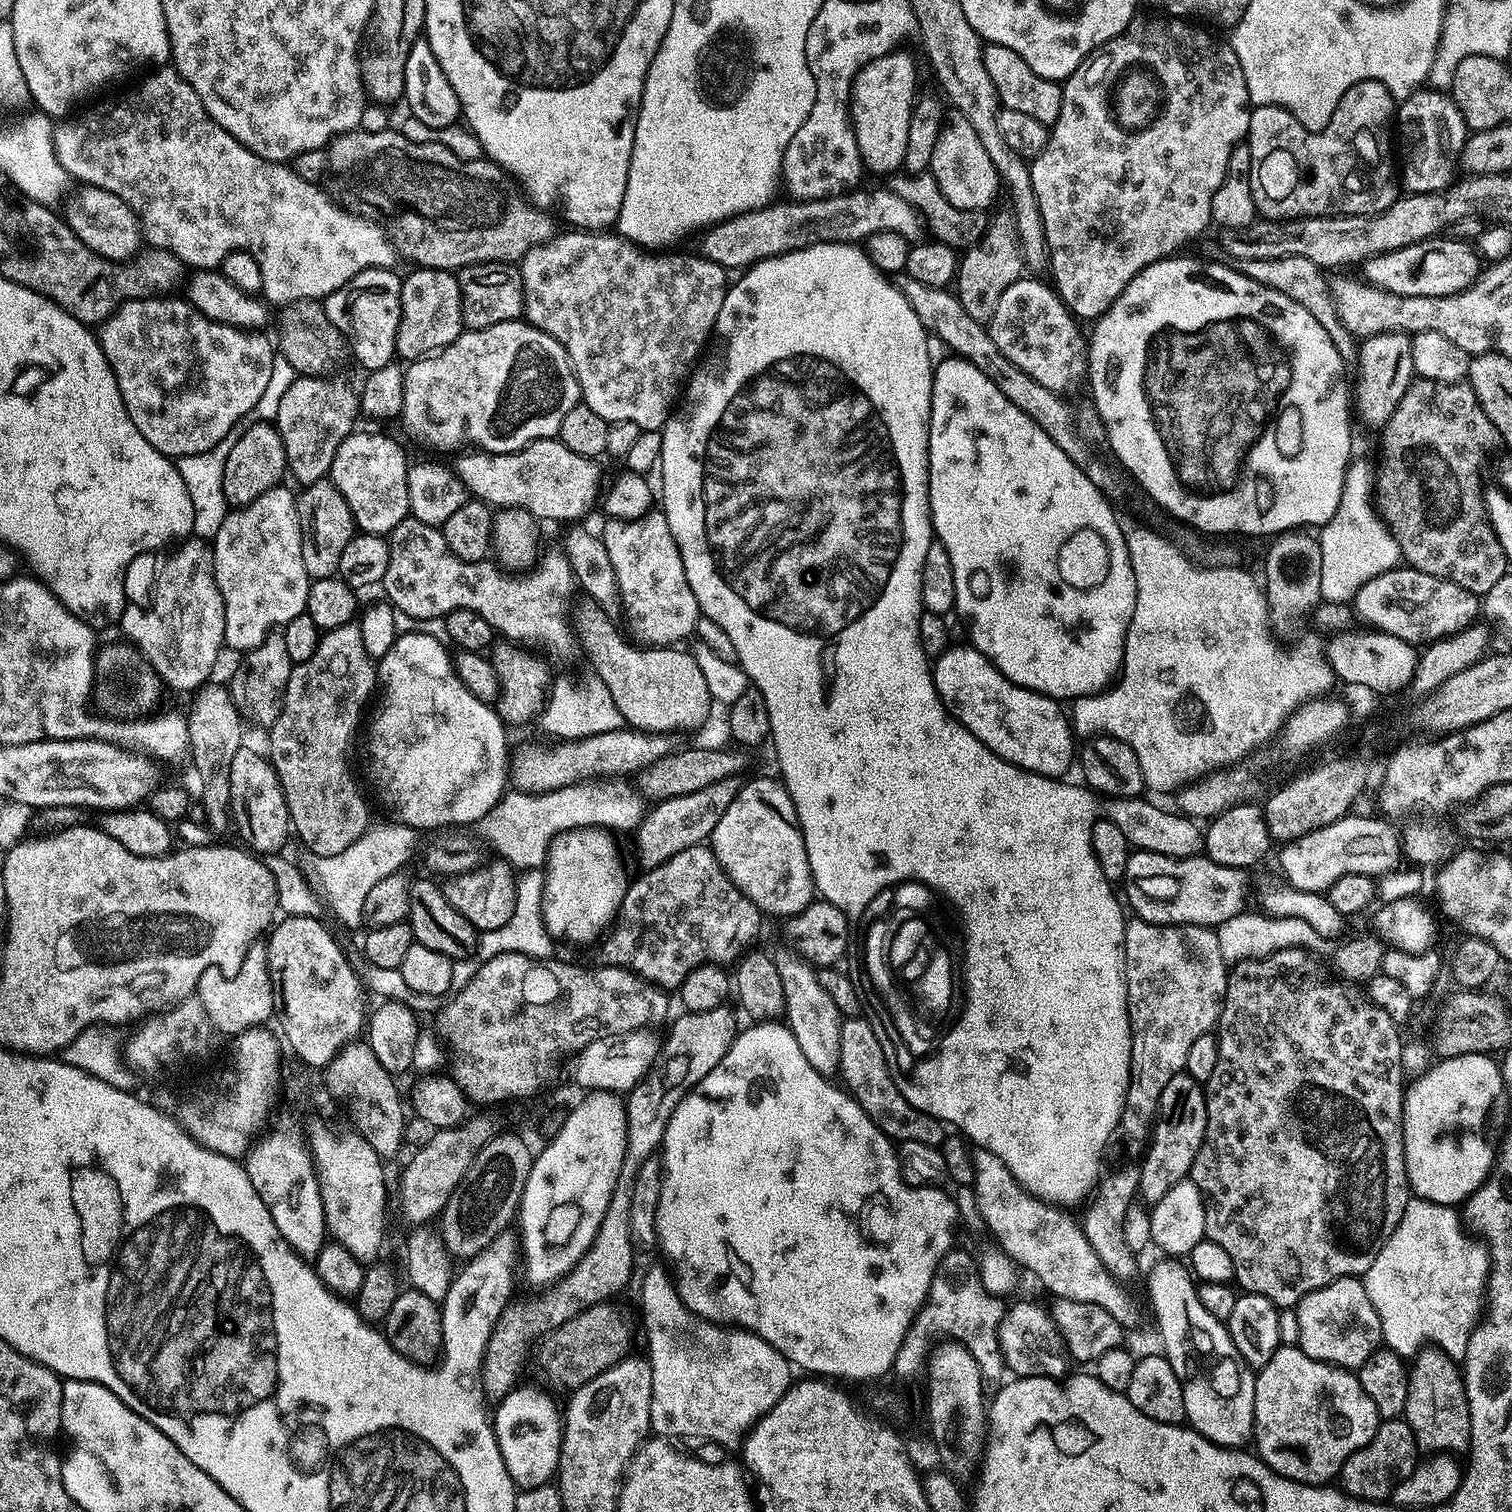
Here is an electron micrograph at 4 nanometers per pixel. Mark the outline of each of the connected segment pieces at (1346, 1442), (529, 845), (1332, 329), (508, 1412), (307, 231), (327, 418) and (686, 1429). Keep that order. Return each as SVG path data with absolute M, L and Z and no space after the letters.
M1281 1346L1274 1358L1256 1372L1252 1430L1255 1455L1294 1482L1324 1486L1335 1481L1346 1458L1350 1458L1354 1450L1366 1446L1381 1423L1378 1410L1374 1402L1370 1402L1370 1394L1362 1390L1355 1371L1310 1358L1299 1346Z
M581 782L559 788L553 792L505 791L474 828L480 831L479 839L493 848L516 870L543 869L548 859L548 848L558 834L575 828L607 828L631 833L640 827L646 815L646 804L639 793L624 790L604 790L600 782Z
M1279 256L1269 260L1242 260L1239 261L1238 271L1254 282L1278 290L1278 294L1286 294L1286 298L1298 302L1298 306L1302 306L1302 310L1307 310L1318 321L1318 326L1322 326L1322 330L1330 334L1330 342L1334 342L1334 350L1338 350L1340 357L1345 362L1355 361L1358 351L1357 337L1352 336L1350 330L1342 326L1331 293L1328 291L1325 275L1319 266L1310 262L1310 258Z
M517 1386L494 1412L496 1441L502 1450L506 1470L517 1489L537 1488L549 1483L560 1466L560 1437L562 1435L562 1408L552 1401L548 1392L540 1388Z
M161 66L149 71L148 76L137 88L132 88L121 100L116 100L113 104L104 104L101 108L92 108L89 112L84 112L81 116L77 114L69 115L61 119L52 130L52 145L56 151L58 162L68 171L69 177L73 181L84 186L110 190L110 194L118 194L130 210L140 220L140 231L143 239L153 248L161 248L170 254L174 254L184 265L192 270L216 270L220 263L226 258L226 254L231 252L248 252L258 262L258 267L262 269L262 286L264 287L262 296L269 305L285 306L294 303L295 300L310 299L320 300L329 296L334 290L346 286L350 278L357 276L362 270L367 268L392 268L395 260L398 260L398 253L392 246L388 233L379 224L371 224L361 216L354 216L351 212L344 211L331 195L319 183L307 180L299 176L295 170L287 163L267 160L258 154L254 154L242 142L235 140L202 106L202 98L194 94L194 90L186 83L176 69L171 66Z
M297 375L294 379L296 381L281 394L280 401L276 404L274 423L280 431L282 444L286 450L287 471L300 486L318 482L331 473L334 454L338 454L338 446L342 446L345 438L357 427L356 419L361 419L362 416L357 385L355 383L352 385L350 381L343 380L340 376L332 375Z
M652 1268L644 1276L644 1281L640 1284L640 1306L644 1310L644 1324L642 1320L642 1330L648 1334L648 1352L646 1359L648 1365L652 1367L652 1389L650 1390L650 1422L651 1431L660 1438L676 1438L672 1436L705 1436L708 1440L714 1440L724 1448L739 1449L744 1443L745 1436L752 1431L752 1428L761 1420L762 1417L775 1406L776 1403L788 1392L794 1383L793 1365L789 1364L774 1346L770 1346L760 1336L753 1336L747 1330L729 1330L724 1326L717 1326L712 1322L705 1322L701 1317L689 1312L686 1305L680 1300L680 1295L676 1292L676 1285L669 1269Z

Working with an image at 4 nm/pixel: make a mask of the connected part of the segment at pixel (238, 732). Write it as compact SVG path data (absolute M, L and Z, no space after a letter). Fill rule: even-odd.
M209 682L191 697L192 709L186 712L188 722L188 747L192 752L192 764L200 779L198 800L204 804L207 814L207 827L224 828L230 824L230 762L234 754L245 747L244 724L241 709L232 699L231 691L215 682Z

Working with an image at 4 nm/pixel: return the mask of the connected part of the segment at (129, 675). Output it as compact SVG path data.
M131 642L123 643L108 644L105 648L103 645L94 657L94 704L96 700L97 706L101 708L99 711L105 717L117 722L132 722L137 718L151 717L159 709L156 707L160 704L160 695L166 692L166 688L161 681L159 673L152 668L151 662L145 658L144 653Z

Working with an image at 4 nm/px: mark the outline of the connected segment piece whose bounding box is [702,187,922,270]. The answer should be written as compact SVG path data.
M891 187L866 188L855 192L845 192L842 196L831 196L825 200L792 200L787 202L788 204L769 202L762 208L754 209L753 212L743 212L732 216L722 221L721 224L712 225L703 233L702 255L707 260L714 260L721 264L726 270L733 270L732 268L747 270L760 260L769 260L787 252L809 248L815 244L856 244L867 241L868 237L879 232L893 232L910 242L921 239L922 217L913 204L906 202L906 198L899 196Z

